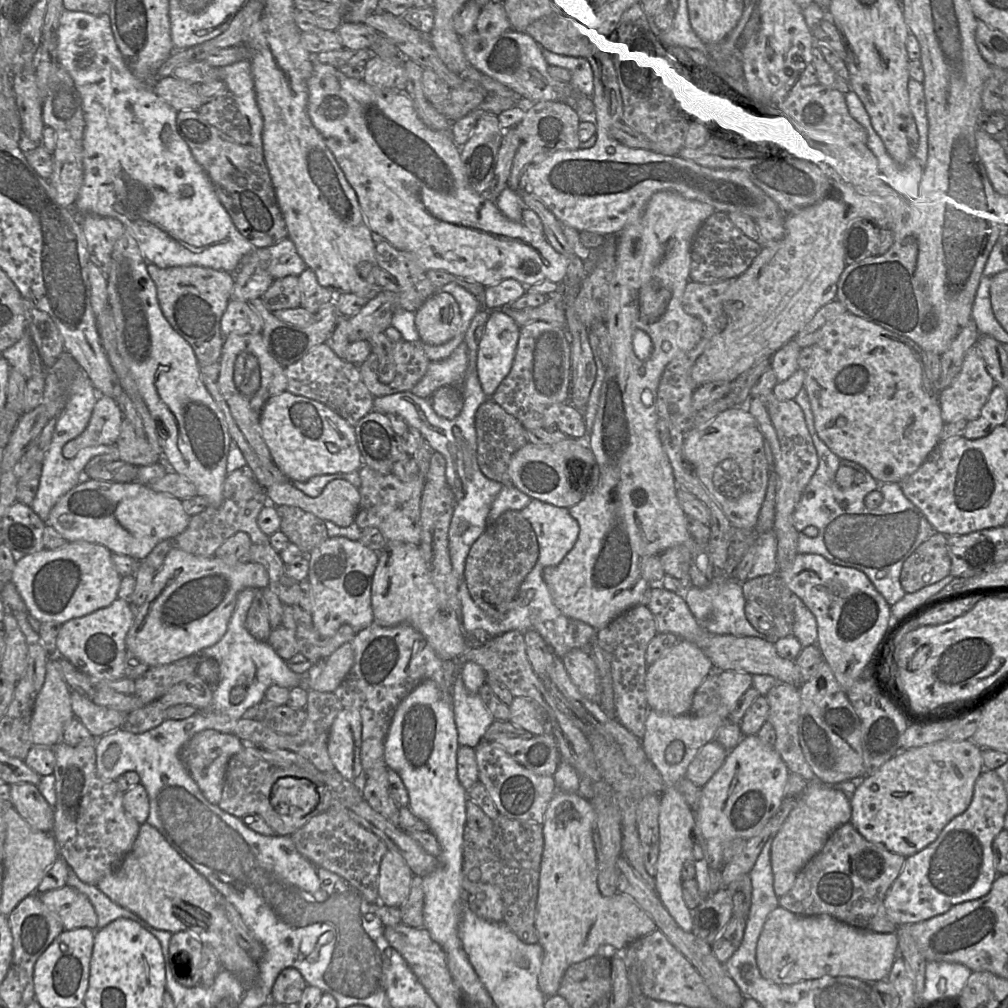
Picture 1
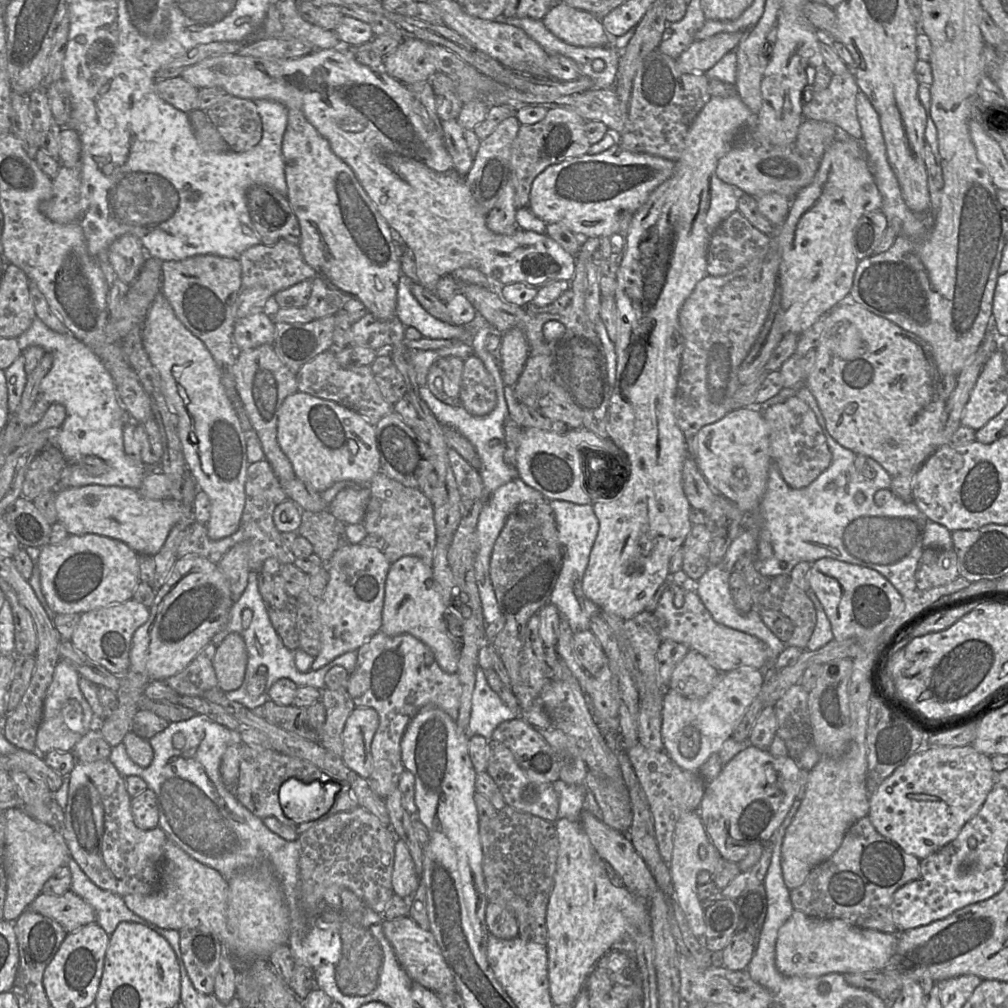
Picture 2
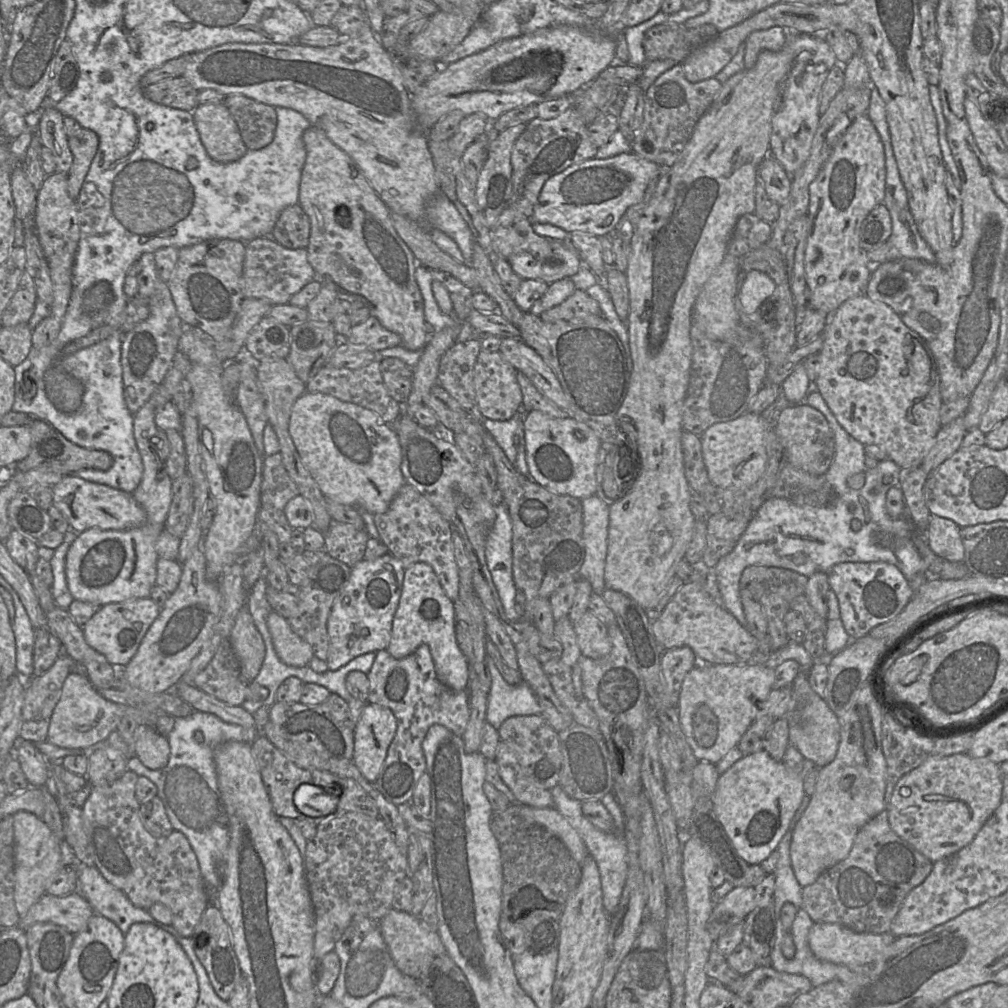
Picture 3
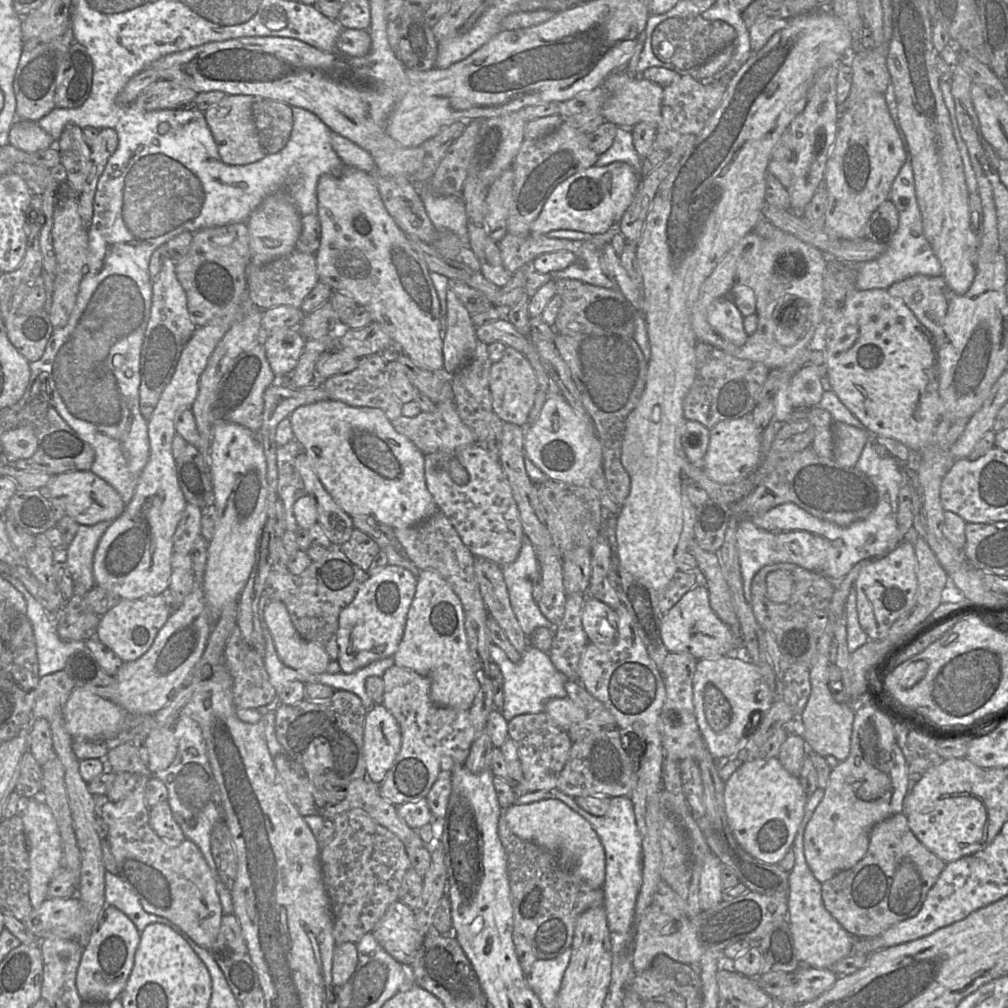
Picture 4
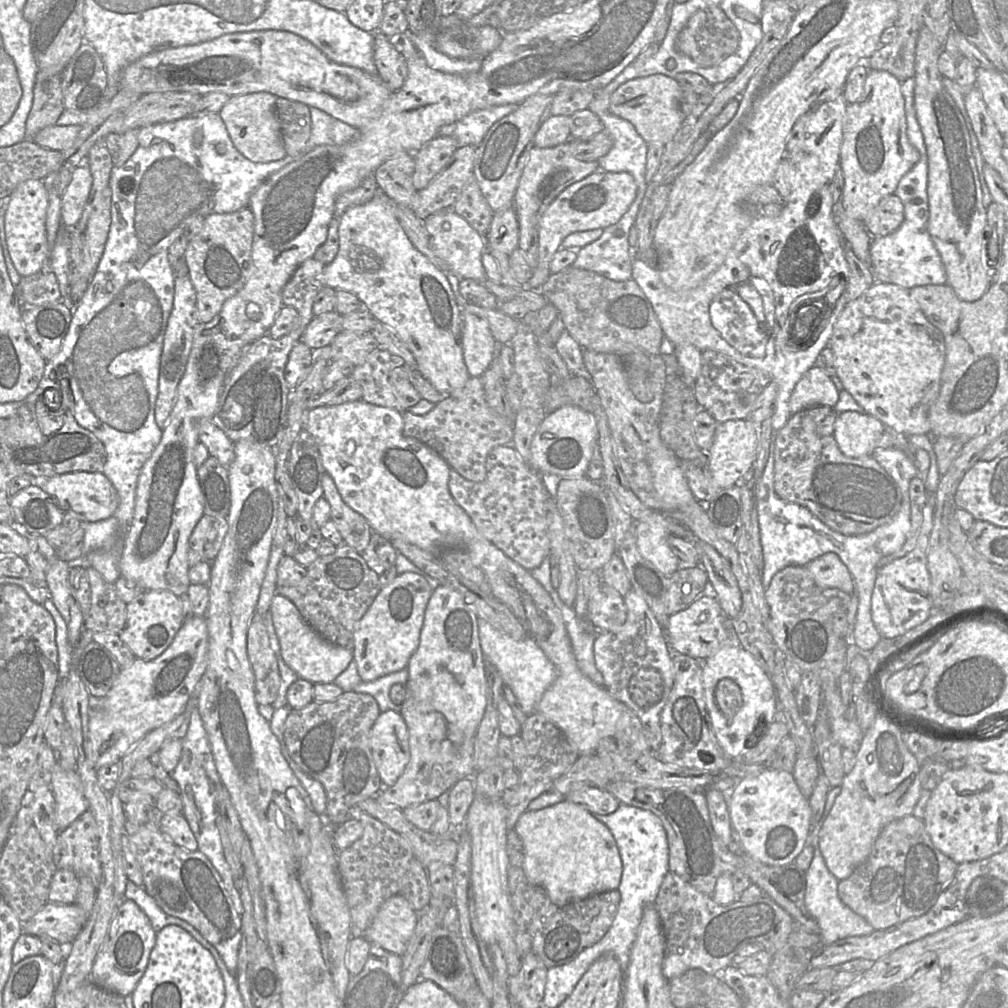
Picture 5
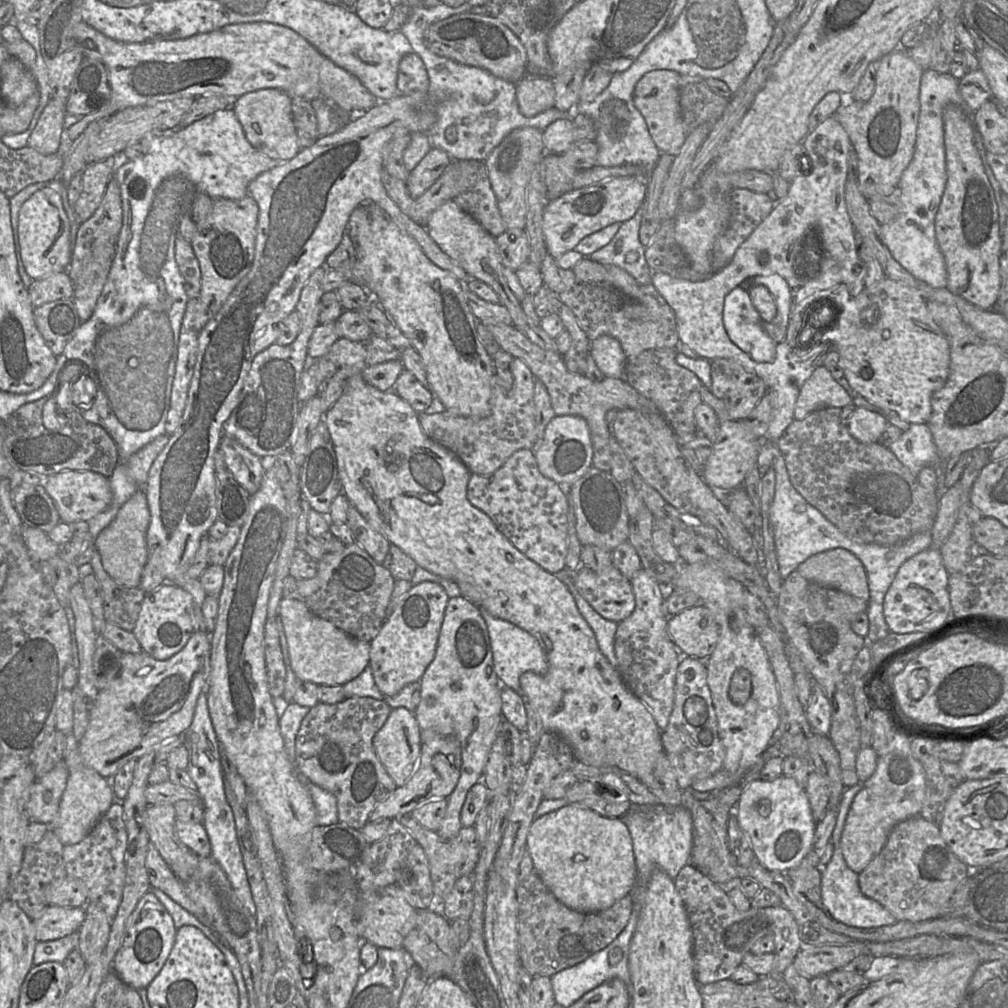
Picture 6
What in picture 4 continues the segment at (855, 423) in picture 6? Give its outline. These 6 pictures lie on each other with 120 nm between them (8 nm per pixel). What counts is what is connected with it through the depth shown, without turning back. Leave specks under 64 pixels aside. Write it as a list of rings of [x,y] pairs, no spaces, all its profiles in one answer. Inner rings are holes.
[[[834,422],[833,458],[843,467],[855,466],[871,438],[872,435],[866,429]]]

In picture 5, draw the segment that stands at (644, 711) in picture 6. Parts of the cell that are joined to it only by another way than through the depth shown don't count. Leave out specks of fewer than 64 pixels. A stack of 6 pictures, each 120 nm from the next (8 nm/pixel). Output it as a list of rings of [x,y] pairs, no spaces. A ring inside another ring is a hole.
[[[359,399],[309,410],[304,419],[304,430],[315,438],[326,473],[332,478],[343,501],[362,515],[374,532],[388,541],[401,539],[424,551],[435,551],[442,546],[457,545],[463,545],[467,549],[473,564],[485,574],[492,595],[512,612],[556,667],[557,678],[542,695],[535,712],[562,730],[574,744],[579,755],[595,753],[603,738],[613,737],[618,732],[643,733],[642,724],[631,709],[613,697],[602,685],[593,683],[582,674],[561,611],[555,605],[550,593],[533,578],[531,570],[514,562],[479,533],[470,516],[454,500],[449,491],[451,467],[433,449],[415,438],[404,435],[402,415],[395,409]]]

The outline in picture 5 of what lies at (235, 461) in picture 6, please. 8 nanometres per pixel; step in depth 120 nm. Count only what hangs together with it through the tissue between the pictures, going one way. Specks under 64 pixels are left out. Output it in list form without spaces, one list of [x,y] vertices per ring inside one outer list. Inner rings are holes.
[[[211,420],[199,423],[198,439],[225,468],[234,460],[234,442]]]

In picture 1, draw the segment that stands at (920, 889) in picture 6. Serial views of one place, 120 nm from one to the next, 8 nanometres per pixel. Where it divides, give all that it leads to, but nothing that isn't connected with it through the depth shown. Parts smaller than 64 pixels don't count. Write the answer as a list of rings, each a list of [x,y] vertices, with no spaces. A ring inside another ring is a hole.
[[[847,822],[836,828],[821,851],[798,873],[791,890],[779,897],[779,906],[798,915],[829,915],[848,925],[878,933],[894,933],[897,926],[885,912],[885,895],[899,876],[906,857],[889,851],[884,845],[866,840],[857,829]]]

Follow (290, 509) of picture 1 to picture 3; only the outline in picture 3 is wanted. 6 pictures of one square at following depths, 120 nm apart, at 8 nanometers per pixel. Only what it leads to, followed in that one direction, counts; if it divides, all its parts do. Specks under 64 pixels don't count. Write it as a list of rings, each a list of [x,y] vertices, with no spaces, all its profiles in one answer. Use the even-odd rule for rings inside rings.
[[[332,519],[331,525],[324,533],[324,551],[330,557],[352,567],[364,559],[369,538],[365,530],[358,530],[351,524]]]

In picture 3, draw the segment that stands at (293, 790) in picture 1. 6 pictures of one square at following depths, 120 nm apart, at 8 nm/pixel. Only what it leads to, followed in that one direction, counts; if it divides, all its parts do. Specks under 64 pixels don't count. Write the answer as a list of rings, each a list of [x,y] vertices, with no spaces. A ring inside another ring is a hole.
[[[303,784],[294,794],[294,804],[297,809],[309,817],[321,817],[333,813],[338,805],[339,797],[325,791],[323,788]]]

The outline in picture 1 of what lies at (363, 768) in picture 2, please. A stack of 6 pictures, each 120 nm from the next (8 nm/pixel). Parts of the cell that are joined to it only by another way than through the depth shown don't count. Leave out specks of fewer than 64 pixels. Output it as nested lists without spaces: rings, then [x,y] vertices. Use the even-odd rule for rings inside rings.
[[[343,708],[331,726],[327,749],[334,769],[350,781],[355,781],[362,772],[361,742],[360,713]]]

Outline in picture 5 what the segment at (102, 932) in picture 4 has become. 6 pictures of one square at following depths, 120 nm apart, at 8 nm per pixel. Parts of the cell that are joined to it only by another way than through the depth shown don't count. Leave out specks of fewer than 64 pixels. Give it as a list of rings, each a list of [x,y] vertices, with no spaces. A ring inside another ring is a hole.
[[[124,899],[117,907],[107,938],[95,958],[90,981],[122,997],[132,994],[146,970],[156,933],[141,908],[132,900]]]

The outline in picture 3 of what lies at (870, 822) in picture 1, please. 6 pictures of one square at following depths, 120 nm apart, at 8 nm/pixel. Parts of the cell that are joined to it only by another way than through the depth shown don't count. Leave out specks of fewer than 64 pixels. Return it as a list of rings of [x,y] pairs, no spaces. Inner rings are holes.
[[[968,752],[953,755],[930,755],[921,765],[903,775],[887,802],[891,829],[917,851],[935,863],[967,846],[1002,802],[1003,774],[999,764],[971,756]]]

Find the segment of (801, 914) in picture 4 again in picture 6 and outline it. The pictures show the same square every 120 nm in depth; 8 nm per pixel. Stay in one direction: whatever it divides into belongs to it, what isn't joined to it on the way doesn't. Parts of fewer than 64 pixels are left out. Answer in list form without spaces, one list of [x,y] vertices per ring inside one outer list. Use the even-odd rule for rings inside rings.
[[[835,848],[830,860],[821,871],[821,900],[830,915],[838,922],[858,928],[881,927],[897,922],[896,918],[879,902],[861,893],[858,875],[848,867],[840,848]]]

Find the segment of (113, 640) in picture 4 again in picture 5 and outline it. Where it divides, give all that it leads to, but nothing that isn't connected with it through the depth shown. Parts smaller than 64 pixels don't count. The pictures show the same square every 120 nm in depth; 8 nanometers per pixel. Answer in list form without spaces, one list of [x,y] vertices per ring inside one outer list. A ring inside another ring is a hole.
[[[168,590],[145,591],[126,607],[126,624],[118,633],[138,659],[154,660],[172,643],[186,617],[178,596]]]

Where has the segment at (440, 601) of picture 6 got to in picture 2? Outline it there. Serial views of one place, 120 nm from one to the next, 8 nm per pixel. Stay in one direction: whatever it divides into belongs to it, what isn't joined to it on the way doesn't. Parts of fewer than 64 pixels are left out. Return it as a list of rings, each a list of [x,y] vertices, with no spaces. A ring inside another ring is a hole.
[[[351,543],[338,549],[329,561],[323,563],[329,573],[329,581],[318,606],[321,649],[311,665],[312,671],[330,664],[334,659],[345,653],[357,651],[381,631],[385,582],[390,565],[391,563],[386,559],[382,551],[362,544]]]

